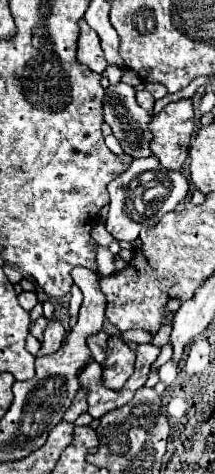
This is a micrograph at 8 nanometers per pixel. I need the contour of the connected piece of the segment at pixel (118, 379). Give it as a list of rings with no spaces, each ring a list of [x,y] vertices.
[[[111,336],[107,344],[107,356],[105,356],[103,376],[101,376],[103,386],[115,392],[121,390],[123,384],[133,374],[133,364],[135,364],[135,352],[117,336]]]

